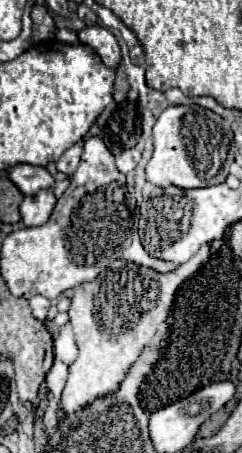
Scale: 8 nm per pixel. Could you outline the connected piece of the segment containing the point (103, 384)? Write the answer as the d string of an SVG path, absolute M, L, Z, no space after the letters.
M204 246L194 258L168 274L158 274L144 266L138 268L136 264L118 258L106 270L102 270L94 282L74 288L68 314L76 334L78 356L70 364L68 380L58 404L62 414L78 412L86 408L94 398L116 394L132 364L154 340L158 328L166 322L178 286L190 278L206 258L208 246Z

